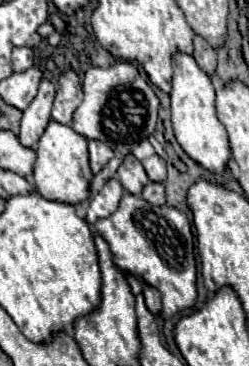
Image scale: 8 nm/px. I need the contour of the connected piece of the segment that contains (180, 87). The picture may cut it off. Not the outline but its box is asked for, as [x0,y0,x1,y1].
[171,51,231,173]

